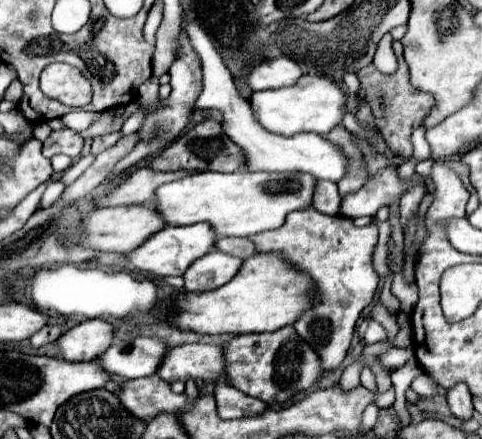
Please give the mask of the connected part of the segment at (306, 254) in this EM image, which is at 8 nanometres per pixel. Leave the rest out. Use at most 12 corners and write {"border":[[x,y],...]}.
{"border":[[308,207],[250,239],[310,273],[320,301],[294,323],[338,369],[378,275],[376,223]]}

